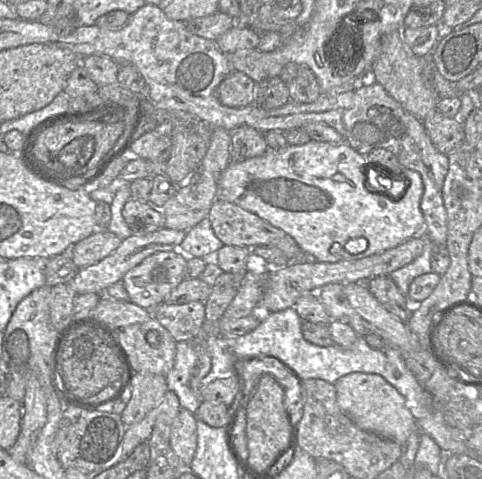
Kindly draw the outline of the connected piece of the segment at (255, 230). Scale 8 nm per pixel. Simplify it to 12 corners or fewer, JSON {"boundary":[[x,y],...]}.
{"boundary":[[216,199],[207,218],[224,245],[279,248],[310,259],[296,241],[256,214]]}

